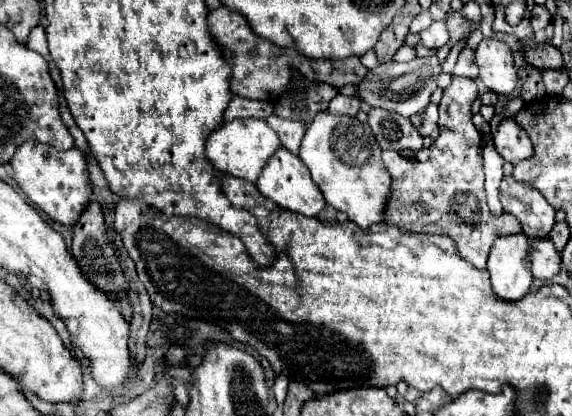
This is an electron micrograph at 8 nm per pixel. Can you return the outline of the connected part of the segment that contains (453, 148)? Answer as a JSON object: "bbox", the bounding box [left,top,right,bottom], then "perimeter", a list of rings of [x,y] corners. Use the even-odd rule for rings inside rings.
{"bbox":[382,78,522,270],"perimeter":[[[456,78],[452,84],[444,90],[444,96],[440,100],[440,120],[438,120],[438,130],[440,136],[432,142],[430,146],[430,158],[426,162],[418,162],[412,158],[404,158],[398,152],[386,150],[382,152],[382,162],[388,168],[392,176],[392,188],[386,200],[384,208],[384,224],[396,226],[400,230],[412,230],[412,232],[424,232],[424,234],[438,234],[438,236],[448,236],[456,242],[458,254],[468,260],[474,268],[486,270],[486,260],[492,244],[498,238],[504,236],[514,236],[522,232],[520,222],[512,214],[502,214],[500,218],[492,216],[486,204],[486,192],[484,192],[484,172],[482,172],[482,156],[480,156],[480,144],[482,144],[482,134],[476,130],[472,124],[472,102],[478,96],[478,86],[470,78]]]}

